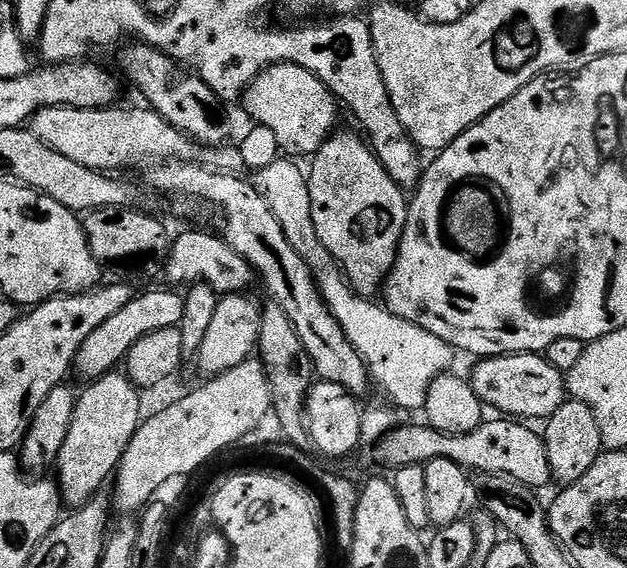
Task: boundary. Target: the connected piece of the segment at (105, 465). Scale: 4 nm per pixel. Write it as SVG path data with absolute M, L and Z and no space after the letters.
M125 372L106 373L89 382L83 393L77 394L78 402L72 411L72 427L68 427L68 439L60 447L56 462L56 484L62 491L63 502L71 510L79 509L103 492L102 484L113 478L120 459L138 426L144 420L140 390L130 382Z

